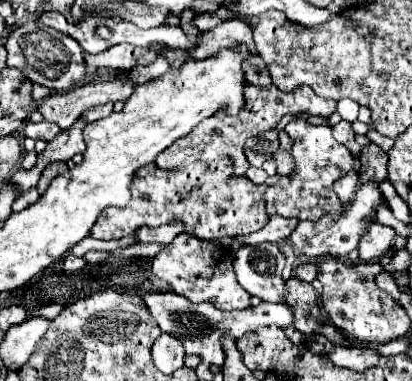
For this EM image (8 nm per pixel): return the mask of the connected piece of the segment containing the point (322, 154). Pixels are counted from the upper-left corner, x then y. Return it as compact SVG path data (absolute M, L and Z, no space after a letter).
M296 119L286 125L286 133L294 137L294 175L282 177L276 185L268 187L264 193L268 203L268 217L282 215L282 217L298 217L298 219L320 219L322 215L334 215L338 217L338 211L342 209L342 203L338 195L332 189L332 183L342 177L346 171L352 169L352 155L350 151L334 141L332 129L328 125L308 125L306 119Z

